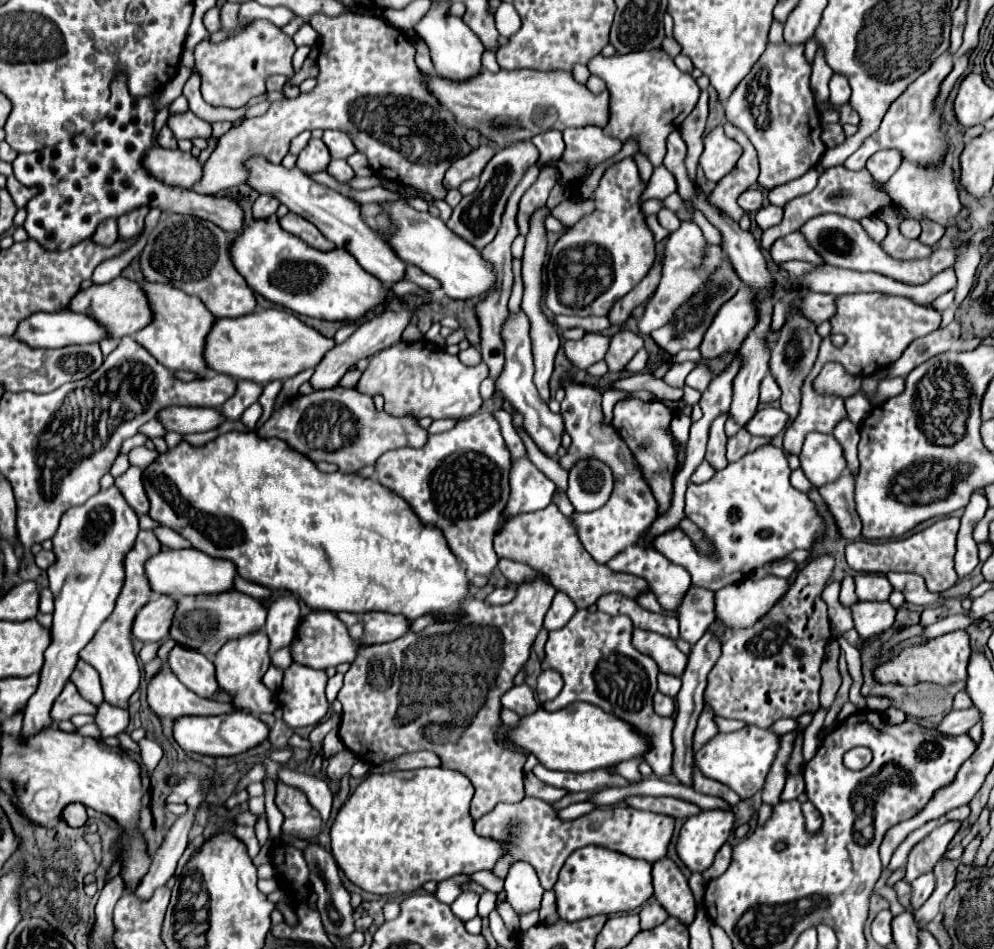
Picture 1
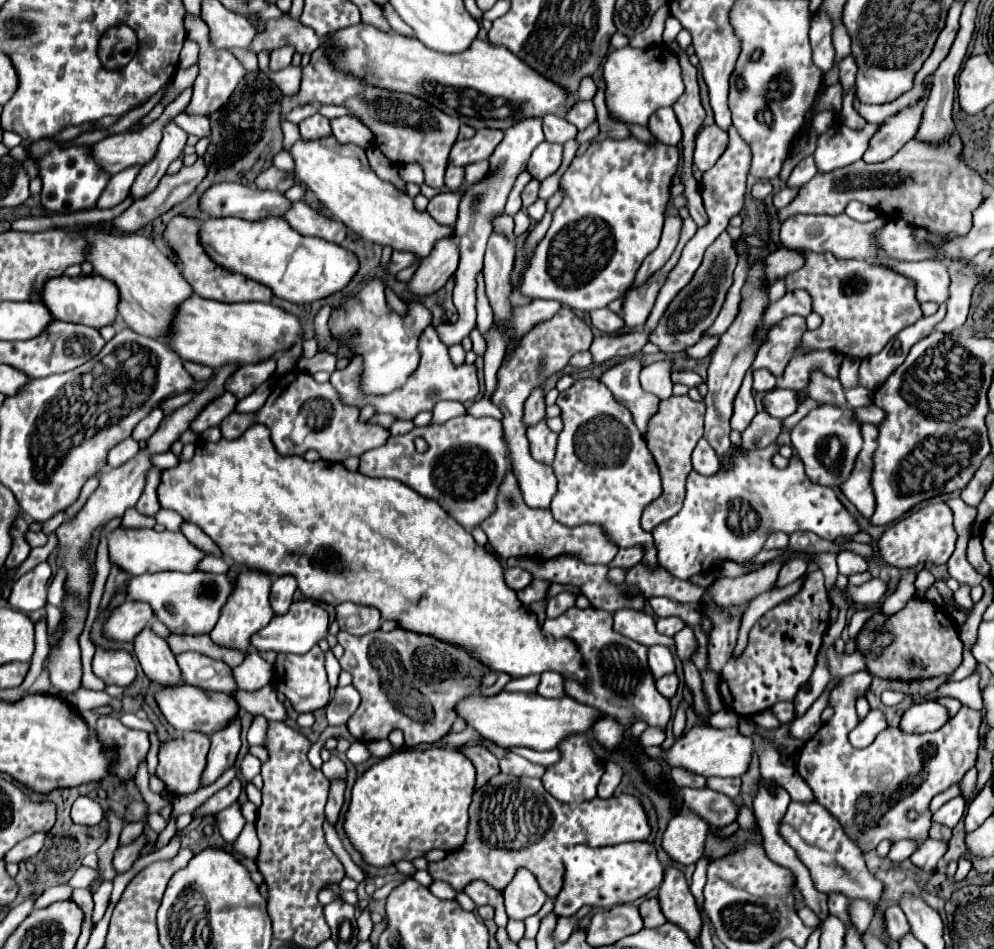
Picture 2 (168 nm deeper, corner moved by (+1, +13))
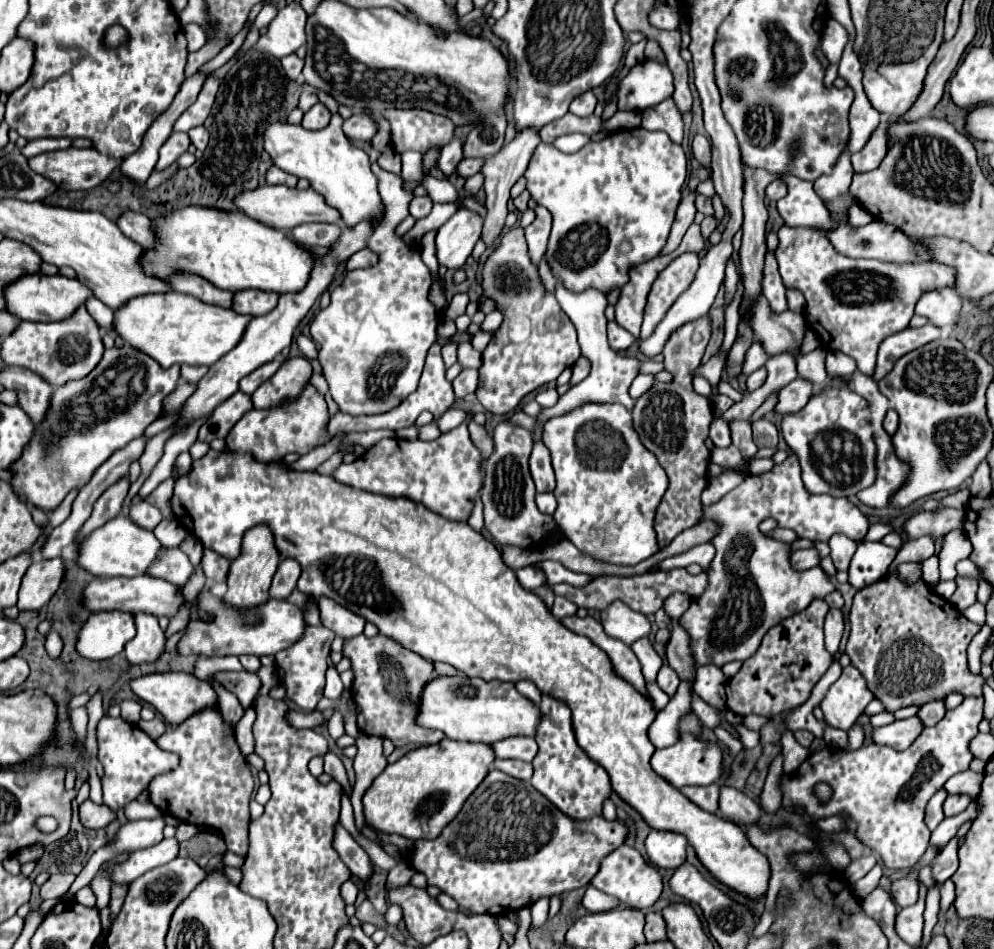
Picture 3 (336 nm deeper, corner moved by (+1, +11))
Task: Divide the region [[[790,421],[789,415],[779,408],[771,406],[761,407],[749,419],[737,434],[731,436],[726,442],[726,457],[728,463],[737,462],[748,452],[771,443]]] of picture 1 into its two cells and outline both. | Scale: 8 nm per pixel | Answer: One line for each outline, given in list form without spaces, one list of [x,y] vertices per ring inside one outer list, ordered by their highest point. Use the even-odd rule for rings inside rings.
[[[767,406],[758,409],[744,428],[749,435],[773,439],[784,430],[789,421],[789,415],[781,409]]]
[[[742,427],[737,434],[727,439],[726,457],[728,463],[737,462],[737,460],[743,458],[748,452],[753,452],[753,450],[771,443],[771,440],[771,438],[749,435],[749,432],[746,432],[745,428]]]

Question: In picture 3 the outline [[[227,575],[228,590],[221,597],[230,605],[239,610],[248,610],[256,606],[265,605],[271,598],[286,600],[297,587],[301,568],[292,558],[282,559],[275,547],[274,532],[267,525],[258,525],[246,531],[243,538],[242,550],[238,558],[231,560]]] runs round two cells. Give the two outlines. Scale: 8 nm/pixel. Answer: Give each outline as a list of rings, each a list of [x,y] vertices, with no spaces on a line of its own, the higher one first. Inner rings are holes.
[[[258,525],[246,531],[238,558],[231,560],[227,575],[228,590],[221,597],[222,600],[226,602],[226,605],[239,610],[265,605],[271,599],[269,589],[281,559],[279,551],[275,547],[274,532],[267,525]]]
[[[292,558],[281,559],[269,589],[269,596],[274,600],[286,600],[296,589],[299,577],[301,568],[298,562]]]

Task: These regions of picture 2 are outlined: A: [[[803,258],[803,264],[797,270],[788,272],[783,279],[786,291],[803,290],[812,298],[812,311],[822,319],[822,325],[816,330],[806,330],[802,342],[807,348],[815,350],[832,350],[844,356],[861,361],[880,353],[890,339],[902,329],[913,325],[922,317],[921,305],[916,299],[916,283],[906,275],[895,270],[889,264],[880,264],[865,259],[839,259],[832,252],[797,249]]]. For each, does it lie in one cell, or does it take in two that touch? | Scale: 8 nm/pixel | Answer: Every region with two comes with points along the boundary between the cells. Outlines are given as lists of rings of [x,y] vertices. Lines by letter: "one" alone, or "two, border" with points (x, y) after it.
A: one

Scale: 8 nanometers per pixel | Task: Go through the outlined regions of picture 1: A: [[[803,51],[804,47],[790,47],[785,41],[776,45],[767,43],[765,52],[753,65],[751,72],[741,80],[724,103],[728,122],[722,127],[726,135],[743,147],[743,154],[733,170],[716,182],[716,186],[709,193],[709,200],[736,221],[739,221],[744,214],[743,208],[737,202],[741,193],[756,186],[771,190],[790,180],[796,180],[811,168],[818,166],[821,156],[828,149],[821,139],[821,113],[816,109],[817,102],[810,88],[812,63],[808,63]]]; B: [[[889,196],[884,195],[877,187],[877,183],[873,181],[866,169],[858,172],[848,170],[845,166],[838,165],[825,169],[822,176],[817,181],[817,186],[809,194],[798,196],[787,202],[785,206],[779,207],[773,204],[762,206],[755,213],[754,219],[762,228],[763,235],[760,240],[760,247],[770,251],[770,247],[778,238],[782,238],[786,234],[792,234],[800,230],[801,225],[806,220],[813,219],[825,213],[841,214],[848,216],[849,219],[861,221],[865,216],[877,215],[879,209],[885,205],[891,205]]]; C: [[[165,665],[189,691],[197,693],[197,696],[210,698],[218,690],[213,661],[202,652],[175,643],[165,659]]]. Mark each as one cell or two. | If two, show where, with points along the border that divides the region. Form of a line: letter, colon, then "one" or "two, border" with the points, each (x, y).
A: two, border (728, 122), (736, 125), (744, 133), (757, 153), (759, 165), (757, 185)
B: two, border (782, 207), (780, 221), (764, 230)
C: one

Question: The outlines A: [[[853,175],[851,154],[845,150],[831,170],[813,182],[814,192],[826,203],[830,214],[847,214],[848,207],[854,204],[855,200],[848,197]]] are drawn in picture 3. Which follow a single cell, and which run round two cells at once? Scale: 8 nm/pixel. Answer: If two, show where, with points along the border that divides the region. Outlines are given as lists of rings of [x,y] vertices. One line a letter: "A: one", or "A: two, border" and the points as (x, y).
A: one

